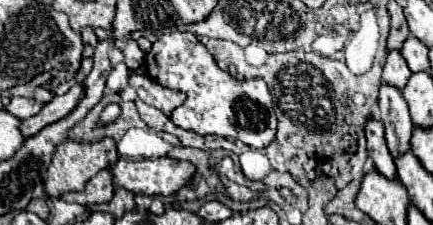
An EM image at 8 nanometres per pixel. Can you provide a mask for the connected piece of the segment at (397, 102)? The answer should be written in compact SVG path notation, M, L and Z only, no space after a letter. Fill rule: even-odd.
M388 83L380 85L378 105L380 105L380 119L386 127L388 149L394 157L398 157L410 149L410 135L414 129L414 123L408 113L408 105L400 89Z

